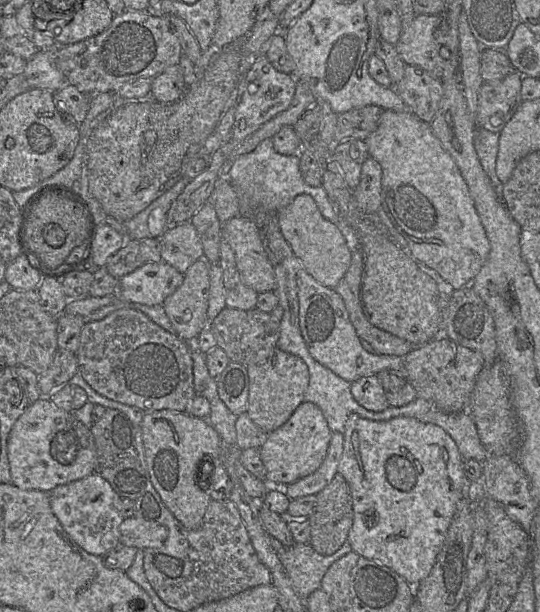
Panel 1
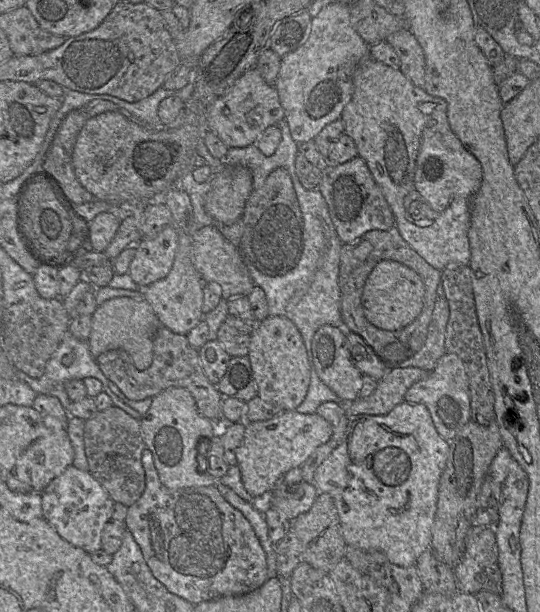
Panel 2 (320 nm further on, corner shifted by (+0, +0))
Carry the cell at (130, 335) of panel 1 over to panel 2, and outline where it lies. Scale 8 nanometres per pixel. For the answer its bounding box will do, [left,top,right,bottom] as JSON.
[96,326,230,428]

